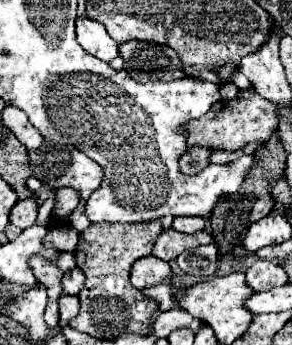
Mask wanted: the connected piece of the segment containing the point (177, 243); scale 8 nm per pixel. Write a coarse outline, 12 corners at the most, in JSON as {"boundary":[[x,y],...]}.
{"boundary":[[169,228],[157,238],[153,256],[169,262],[183,250],[211,244],[205,230],[181,234]]}

